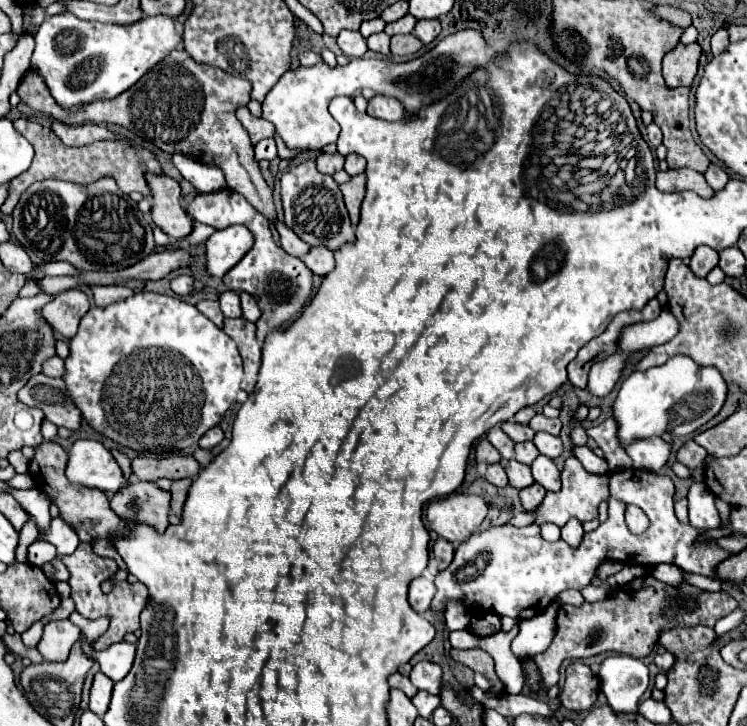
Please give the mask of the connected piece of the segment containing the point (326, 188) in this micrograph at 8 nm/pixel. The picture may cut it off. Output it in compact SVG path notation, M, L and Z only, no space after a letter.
M312 159L292 167L280 179L282 203L284 203L284 223L306 243L328 247L332 251L346 243L354 243L354 227L350 223L342 193L332 175L322 175Z

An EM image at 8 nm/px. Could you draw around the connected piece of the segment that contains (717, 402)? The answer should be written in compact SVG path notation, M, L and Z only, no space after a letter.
M684 355L668 359L664 365L646 371L634 371L620 387L612 405L612 417L618 423L618 443L626 449L632 441L670 435L688 435L710 421L724 405L726 387L720 371L700 367Z

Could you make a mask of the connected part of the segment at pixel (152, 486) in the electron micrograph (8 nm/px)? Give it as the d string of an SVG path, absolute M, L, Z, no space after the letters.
M132 481L124 487L124 491L118 491L112 501L110 501L112 511L124 519L126 523L144 523L154 527L158 533L162 533L170 523L168 523L168 513L170 513L170 491L160 489L156 483L142 483L142 481Z

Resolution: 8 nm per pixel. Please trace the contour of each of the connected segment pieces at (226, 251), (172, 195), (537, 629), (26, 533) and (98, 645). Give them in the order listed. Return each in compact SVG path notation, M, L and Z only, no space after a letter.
M232 225L206 241L206 269L212 277L224 277L254 245L252 233L244 225Z
M146 171L146 183L152 193L152 221L172 239L184 239L192 231L192 219L180 205L180 185L172 177Z
M548 605L542 613L522 619L518 625L520 631L512 641L512 651L520 661L526 661L550 647L556 633L556 607Z
M30 519L30 521L22 527L22 531L20 531L20 563L26 561L26 547L28 547L30 543L34 543L36 535L38 535L38 527L36 527L36 523Z
M80 543L78 549L72 555L62 557L62 561L66 563L66 567L70 571L70 581L68 581L70 587L72 587L70 597L76 603L76 611L80 615L84 615L86 619L98 619L98 617L104 617L104 615L112 617L110 629L92 643L92 647L96 651L102 651L102 649L110 647L112 643L122 641L124 635L134 633L140 627L140 613L142 613L142 609L144 609L146 601L148 601L148 589L142 583L132 583L130 585L128 581L118 581L110 593L102 593L102 589L100 589L100 583L104 579L112 577L116 573L116 569L118 569L114 559L96 555L90 543Z

